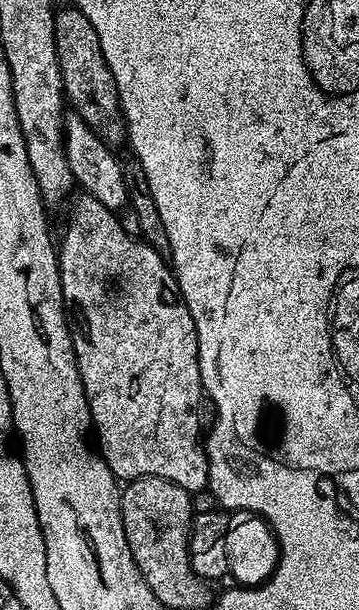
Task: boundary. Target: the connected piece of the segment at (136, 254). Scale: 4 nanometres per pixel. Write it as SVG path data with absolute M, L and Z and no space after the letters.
M86 195L77 197L70 202L70 205L72 204L71 214L67 217L63 238L58 238L57 252L63 304L69 318L71 342L75 348L81 383L85 387L85 399L89 403L97 452L103 462L113 471L116 479L129 482L134 481L137 477L160 477L177 483L186 493L198 495L208 488L209 463L207 462L204 434L202 432L199 434L199 400L204 400L205 394L199 370L197 327L193 323L193 315L189 315L189 307L185 307L185 299L181 295L179 284L175 282L174 272L169 268L168 262L162 254L158 253L143 237L134 237L130 234L129 229L121 227L116 210L107 209L105 203L97 203L97 199L92 197Z

